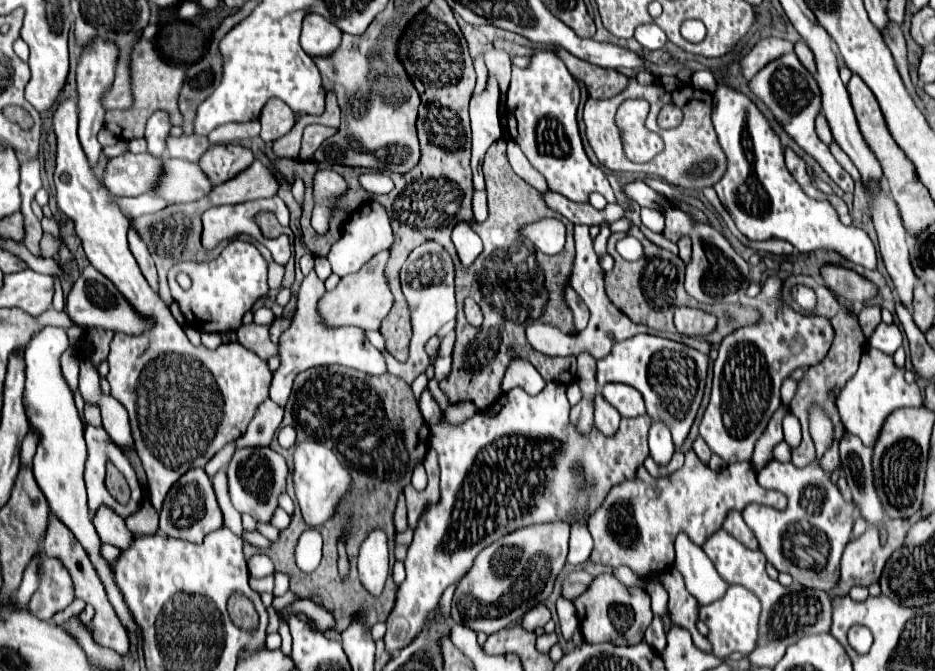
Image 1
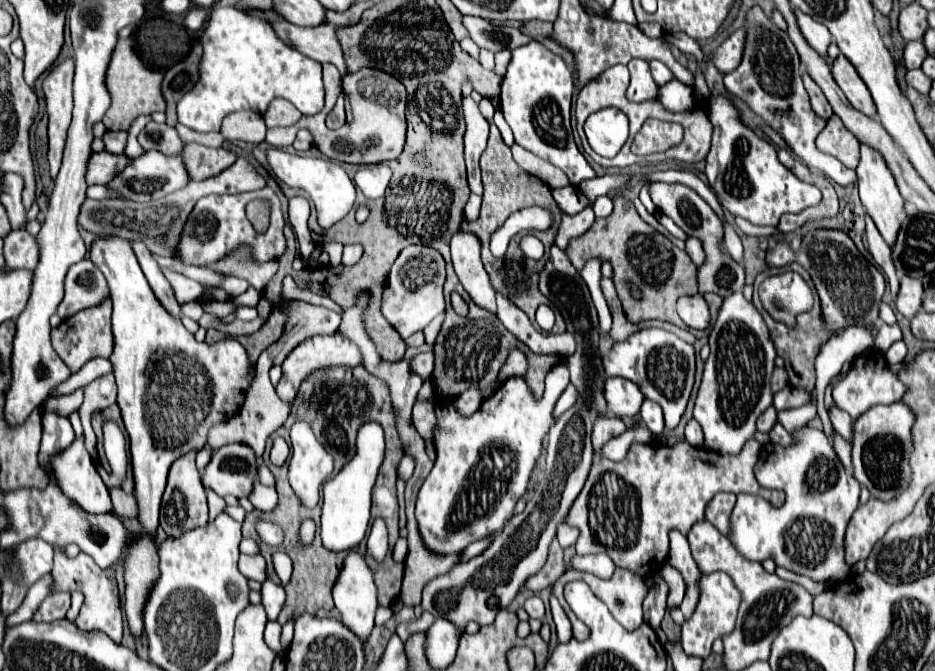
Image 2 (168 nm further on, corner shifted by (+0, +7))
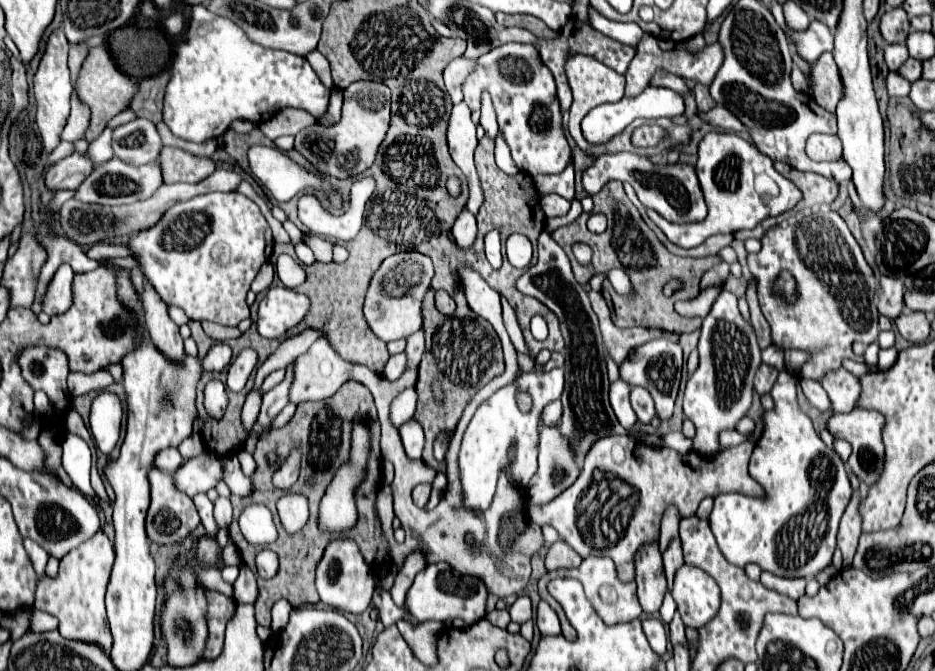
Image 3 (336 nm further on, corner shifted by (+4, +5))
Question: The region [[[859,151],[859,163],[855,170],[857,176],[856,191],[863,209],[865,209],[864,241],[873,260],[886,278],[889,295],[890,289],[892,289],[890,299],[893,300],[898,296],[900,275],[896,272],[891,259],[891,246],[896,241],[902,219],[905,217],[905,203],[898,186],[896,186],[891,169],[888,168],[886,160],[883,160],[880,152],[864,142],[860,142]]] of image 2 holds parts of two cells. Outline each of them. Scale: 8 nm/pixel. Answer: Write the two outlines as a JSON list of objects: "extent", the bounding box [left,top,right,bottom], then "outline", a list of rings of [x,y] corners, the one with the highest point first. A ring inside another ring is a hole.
[{"extent":[855,142,905,246],"outline":[[[860,142],[859,151],[859,163],[855,170],[857,176],[856,191],[859,200],[865,209],[865,214],[872,218],[886,244],[893,246],[898,230],[901,229],[902,219],[905,217],[903,196],[896,186],[891,169],[888,168],[886,160],[883,160],[880,152],[864,142]]]},{"extent":[864,214,900,299],"outline":[[[865,214],[864,241],[873,260],[886,278],[889,295],[890,289],[892,289],[890,299],[895,299],[898,296],[900,275],[896,272],[891,259],[891,246],[886,244],[886,241],[882,238],[882,234],[878,232],[876,224],[874,224],[872,218],[867,214]]]}]

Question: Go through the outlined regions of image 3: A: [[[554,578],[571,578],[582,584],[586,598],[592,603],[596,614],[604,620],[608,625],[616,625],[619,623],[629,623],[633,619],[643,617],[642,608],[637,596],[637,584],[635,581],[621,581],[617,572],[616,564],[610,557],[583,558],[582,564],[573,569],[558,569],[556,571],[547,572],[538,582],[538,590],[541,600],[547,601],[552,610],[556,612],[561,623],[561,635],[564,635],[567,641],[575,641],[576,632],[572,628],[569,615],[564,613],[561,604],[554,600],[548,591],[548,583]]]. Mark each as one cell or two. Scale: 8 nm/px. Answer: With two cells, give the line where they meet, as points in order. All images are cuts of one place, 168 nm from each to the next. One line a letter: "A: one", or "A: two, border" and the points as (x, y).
A: one

